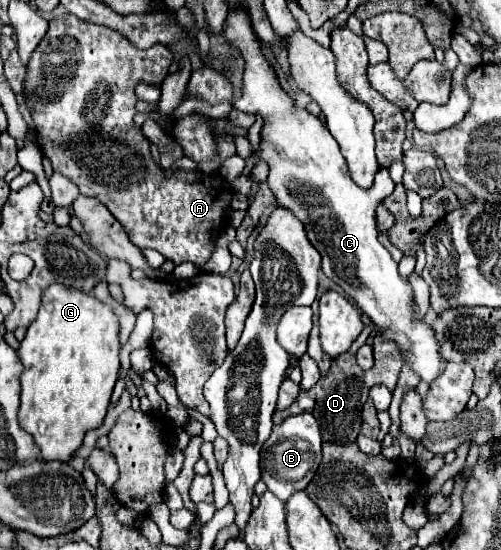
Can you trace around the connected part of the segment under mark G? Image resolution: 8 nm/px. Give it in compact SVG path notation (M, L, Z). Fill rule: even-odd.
M51 285L49 289L45 289L43 293L43 303L41 303L41 309L39 309L39 315L37 319L29 325L27 329L27 335L25 339L21 341L21 347L19 347L19 361L23 365L23 373L21 373L21 407L19 407L19 421L21 421L21 429L25 429L35 445L39 447L41 451L41 457L43 461L69 461L77 449L81 447L83 443L83 437L87 431L91 429L97 429L105 415L107 415L107 409L109 409L109 401L111 401L111 393L113 393L113 387L115 387L115 381L117 381L117 375L119 375L119 321L117 317L113 315L111 307L107 307L105 303L101 303L99 299L87 295L87 293L81 293L77 289L69 289L69 287L61 287L61 285Z

